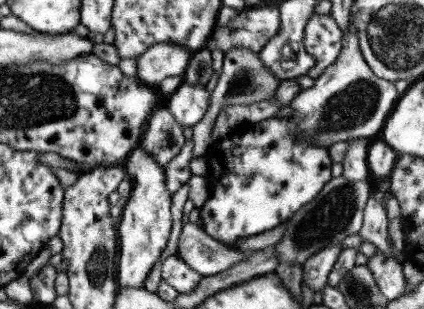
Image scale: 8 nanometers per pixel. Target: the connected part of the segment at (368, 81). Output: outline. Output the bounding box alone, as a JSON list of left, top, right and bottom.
[288,22,400,148]

